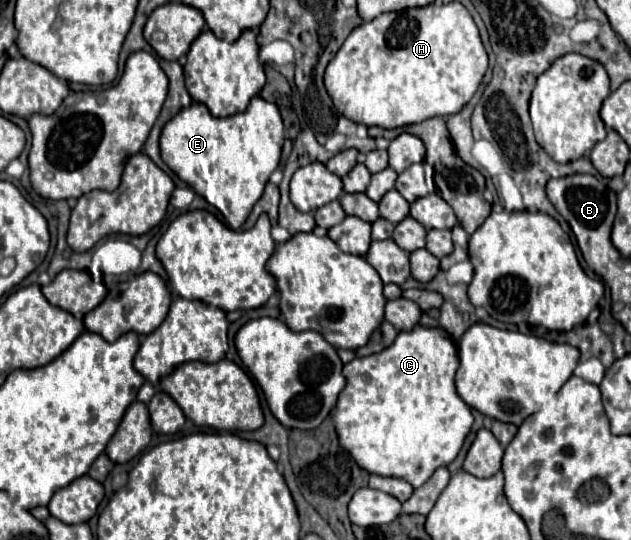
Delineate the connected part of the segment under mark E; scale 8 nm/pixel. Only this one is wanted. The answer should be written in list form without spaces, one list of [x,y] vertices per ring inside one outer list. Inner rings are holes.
[[[253,97],[245,113],[237,113],[237,115],[231,115],[225,119],[213,117],[209,113],[209,109],[201,103],[191,103],[187,109],[179,111],[163,127],[161,157],[167,163],[167,167],[179,175],[179,179],[183,179],[195,193],[199,193],[213,207],[217,207],[223,213],[225,221],[233,229],[239,229],[245,223],[245,219],[249,217],[253,205],[263,195],[263,189],[265,189],[265,183],[269,181],[269,175],[279,165],[283,139],[285,139],[285,129],[283,129],[283,121],[281,121],[277,105],[267,103],[261,97]]]

